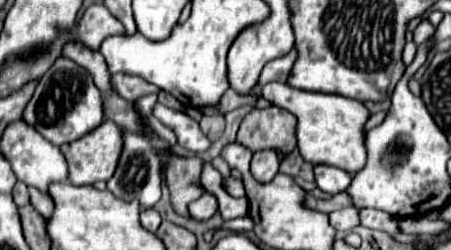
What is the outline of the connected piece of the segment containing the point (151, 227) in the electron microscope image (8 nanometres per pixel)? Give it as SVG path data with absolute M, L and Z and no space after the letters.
M148 208L148 210L142 210L140 212L140 224L142 224L142 228L146 228L148 232L156 232L158 230L158 226L160 226L160 214L156 212L156 210L152 210L152 208Z

